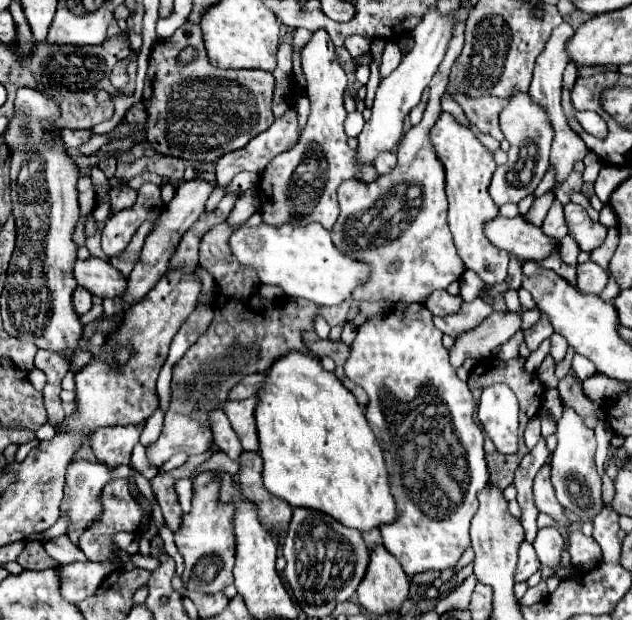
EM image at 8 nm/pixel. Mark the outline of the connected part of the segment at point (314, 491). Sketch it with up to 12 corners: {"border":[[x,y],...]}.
{"border":[[279,358],[255,410],[265,488],[369,532],[385,458],[321,362]]}

